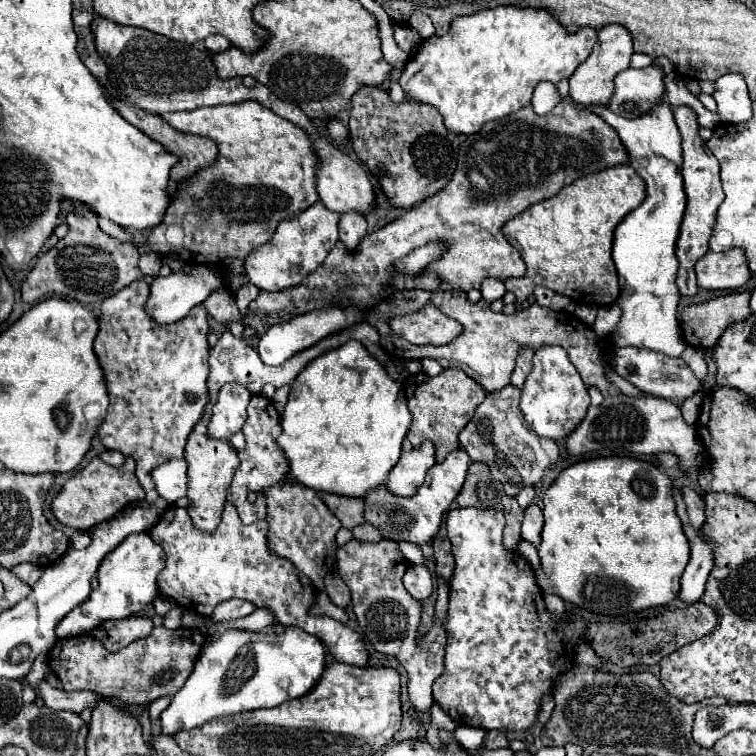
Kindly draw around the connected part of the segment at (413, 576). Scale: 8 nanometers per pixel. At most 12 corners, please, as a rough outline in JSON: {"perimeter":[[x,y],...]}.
{"perimeter":[[410,565],[404,587],[414,599],[426,601],[434,583],[426,565]]}

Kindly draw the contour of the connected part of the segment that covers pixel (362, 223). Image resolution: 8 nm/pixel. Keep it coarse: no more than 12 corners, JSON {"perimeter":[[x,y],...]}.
{"perimeter":[[340,215],[340,241],[348,251],[366,235],[366,217]]}

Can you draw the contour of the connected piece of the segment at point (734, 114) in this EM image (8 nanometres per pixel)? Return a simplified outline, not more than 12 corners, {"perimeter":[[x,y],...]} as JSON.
{"perimeter":[[738,73],[722,75],[712,95],[722,123],[744,123],[752,101]]}

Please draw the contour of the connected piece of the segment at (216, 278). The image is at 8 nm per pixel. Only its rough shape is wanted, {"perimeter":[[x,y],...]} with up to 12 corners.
{"perimeter":[[216,265],[156,277],[144,305],[158,325],[184,319],[222,287]]}

